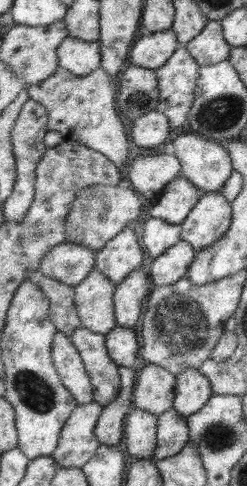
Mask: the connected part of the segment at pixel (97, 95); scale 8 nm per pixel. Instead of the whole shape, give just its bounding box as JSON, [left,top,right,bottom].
[25,66,129,171]

